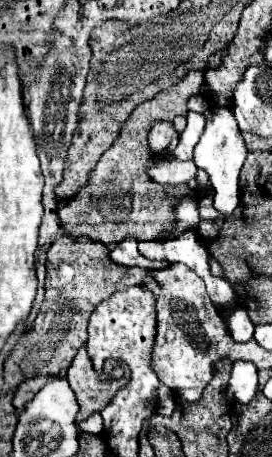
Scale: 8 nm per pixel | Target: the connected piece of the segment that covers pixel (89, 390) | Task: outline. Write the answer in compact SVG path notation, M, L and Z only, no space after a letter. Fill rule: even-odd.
M85 348L77 352L73 364L69 366L67 380L79 402L77 422L89 418L97 410L101 412L113 394L123 386L123 382L101 382L101 376L93 370Z

